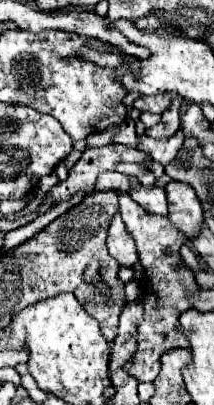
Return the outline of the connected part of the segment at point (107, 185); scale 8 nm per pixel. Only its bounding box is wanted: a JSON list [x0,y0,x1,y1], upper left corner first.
[95,171,131,191]

